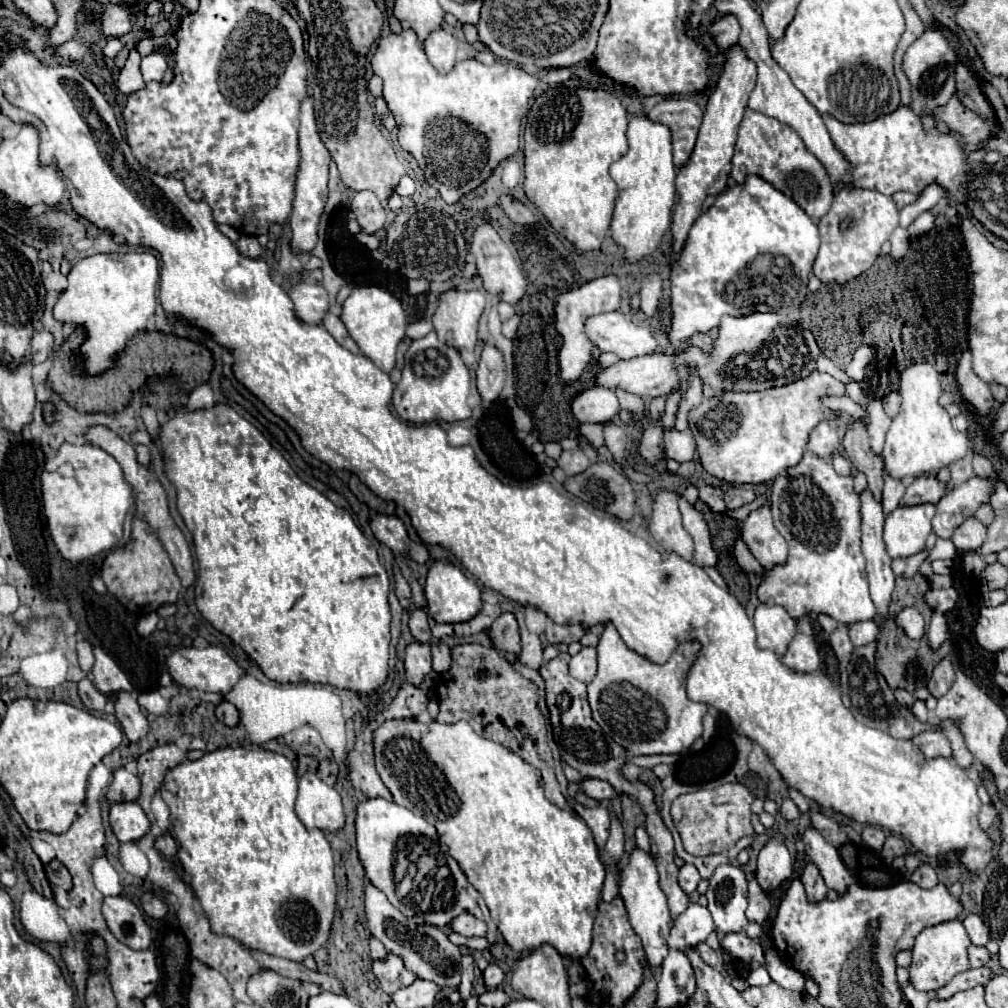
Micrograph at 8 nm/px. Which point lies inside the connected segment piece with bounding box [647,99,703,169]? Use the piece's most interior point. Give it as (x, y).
(683, 116)

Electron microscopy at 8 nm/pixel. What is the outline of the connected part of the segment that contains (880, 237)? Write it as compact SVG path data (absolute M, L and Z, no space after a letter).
M843 189L835 195L835 201L825 217L819 219L821 249L813 263L813 275L821 283L845 285L847 281L863 275L875 263L881 253L881 245L891 237L899 225L899 211L891 197L869 189Z

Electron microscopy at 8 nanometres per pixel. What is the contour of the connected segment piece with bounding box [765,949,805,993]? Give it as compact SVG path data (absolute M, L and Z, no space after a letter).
M775 949L765 951L765 969L769 971L771 979L775 983L779 983L781 987L799 991L799 993L805 989L805 979L801 975L797 975L789 965L785 965L785 961L781 961L781 957L777 955Z

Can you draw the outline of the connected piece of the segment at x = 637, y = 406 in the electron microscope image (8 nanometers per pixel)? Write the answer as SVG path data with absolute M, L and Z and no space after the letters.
M617 391L617 399L621 403L623 409L629 409L633 413L637 413L639 417L643 415L643 409L645 409L645 403L639 395L633 395L633 393L625 393L625 391Z

